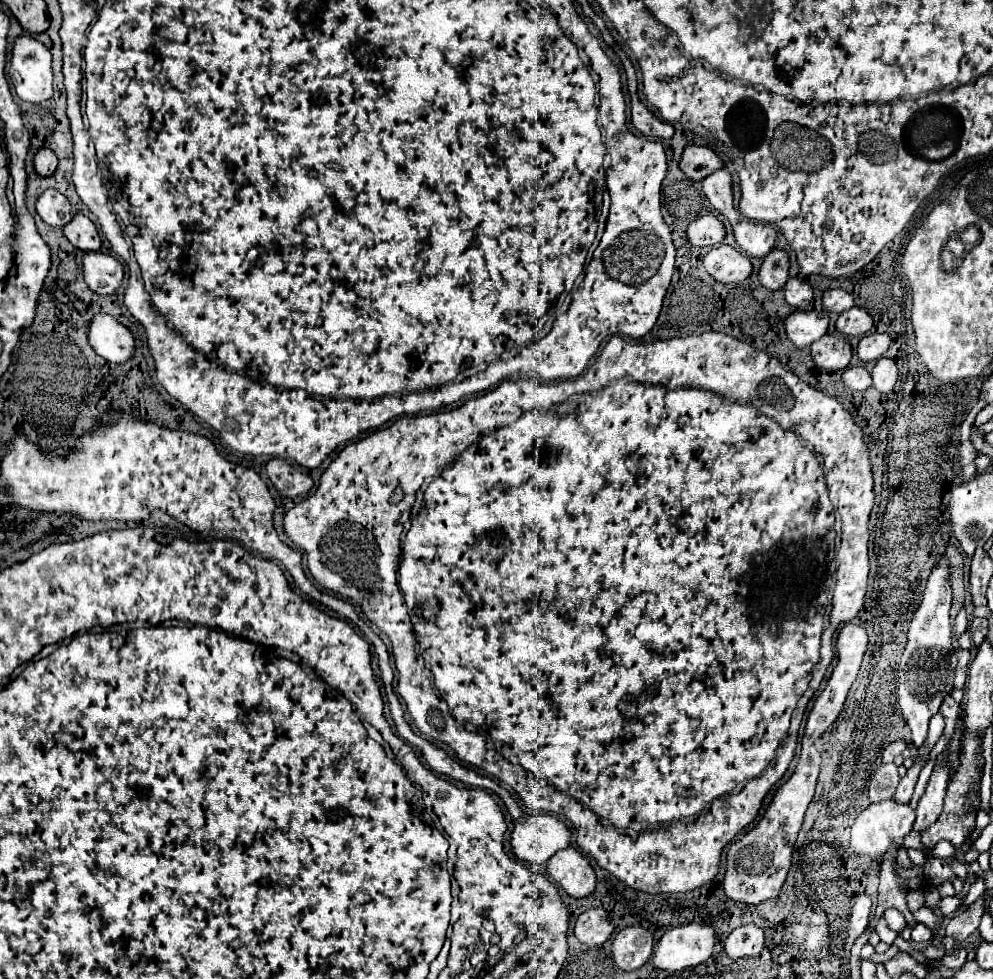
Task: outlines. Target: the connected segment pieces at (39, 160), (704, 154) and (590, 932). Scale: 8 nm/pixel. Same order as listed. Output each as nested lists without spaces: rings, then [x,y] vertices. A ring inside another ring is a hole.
[[[41,147],[35,151],[35,157],[33,157],[33,165],[35,165],[35,171],[43,177],[49,177],[55,173],[57,169],[57,157],[55,153],[49,149],[49,147]]]
[[[687,145],[679,161],[679,169],[693,181],[701,181],[703,177],[711,175],[715,169],[721,167],[723,167],[721,159],[709,147],[701,145]]]
[[[589,909],[585,913],[581,913],[575,921],[575,937],[589,947],[601,947],[615,931],[613,921],[609,919],[609,915],[603,909]]]

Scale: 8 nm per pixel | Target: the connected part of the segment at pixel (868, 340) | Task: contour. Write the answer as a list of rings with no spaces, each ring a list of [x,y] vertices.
[[[867,333],[857,345],[857,355],[861,361],[877,361],[889,349],[889,335],[885,333]]]

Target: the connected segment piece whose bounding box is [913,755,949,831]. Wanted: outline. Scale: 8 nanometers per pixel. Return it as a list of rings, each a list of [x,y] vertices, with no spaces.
[[[943,755],[937,757],[937,765],[935,765],[929,785],[925,789],[925,795],[919,799],[919,807],[915,811],[917,819],[913,825],[915,831],[925,831],[941,815],[943,799],[945,799],[945,791],[947,791],[947,783],[949,783],[949,769],[947,769],[947,765],[943,767],[941,759],[943,759]]]

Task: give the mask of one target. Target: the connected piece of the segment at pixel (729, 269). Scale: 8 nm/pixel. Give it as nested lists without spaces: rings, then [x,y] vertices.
[[[717,245],[703,257],[705,271],[721,283],[741,283],[753,271],[751,259],[731,245]]]

